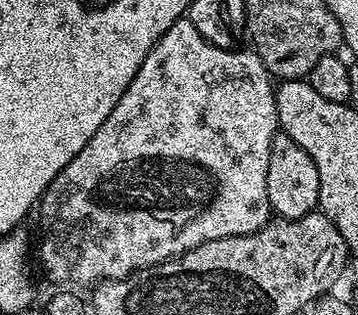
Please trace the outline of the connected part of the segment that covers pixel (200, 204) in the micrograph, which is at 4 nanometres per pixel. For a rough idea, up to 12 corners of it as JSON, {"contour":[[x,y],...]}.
{"contour":[[185,16],[40,197],[56,282],[273,217],[276,91]]}

